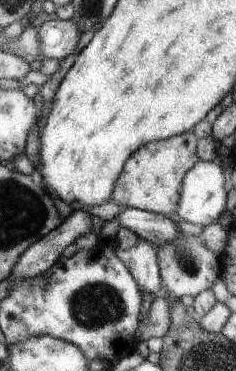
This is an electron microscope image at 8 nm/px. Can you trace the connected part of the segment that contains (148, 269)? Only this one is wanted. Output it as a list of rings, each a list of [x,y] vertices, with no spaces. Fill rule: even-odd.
[[[140,239],[138,244],[128,250],[115,248],[114,254],[124,262],[141,292],[159,296],[162,285],[154,245]]]

